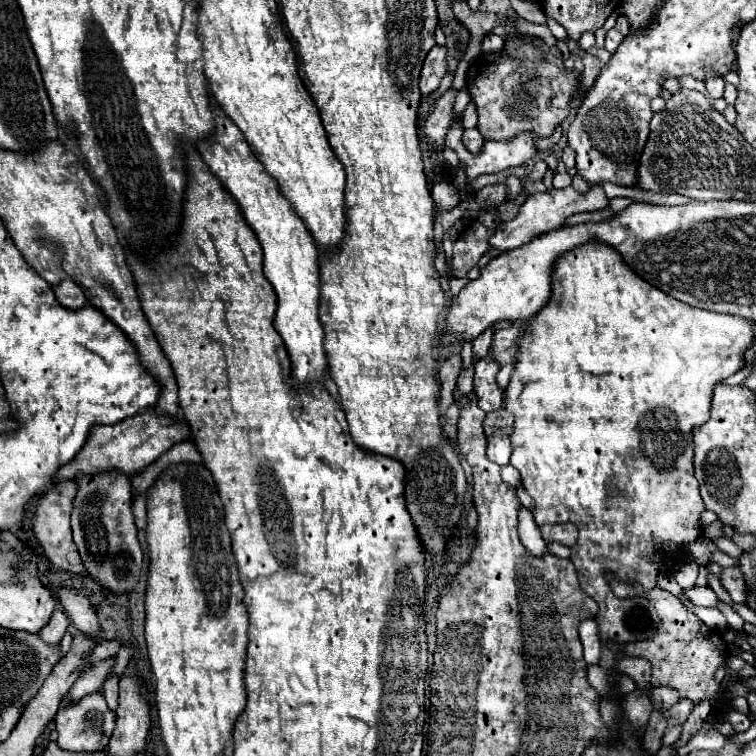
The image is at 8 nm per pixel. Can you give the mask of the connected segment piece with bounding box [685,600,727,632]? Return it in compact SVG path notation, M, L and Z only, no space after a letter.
M685 600L685 604L687 604L687 608L693 610L711 630L717 630L717 632L725 632L725 630L727 630L727 620L725 620L725 616L721 614L719 608L695 608L695 606L693 606L691 602L687 602L687 600Z

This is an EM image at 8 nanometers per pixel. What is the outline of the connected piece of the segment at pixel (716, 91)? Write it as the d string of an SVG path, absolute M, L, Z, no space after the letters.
M722 77L710 78L705 82L706 89L713 99L723 96L725 82Z

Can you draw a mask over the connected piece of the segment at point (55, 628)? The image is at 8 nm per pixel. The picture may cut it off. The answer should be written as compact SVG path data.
M55 610L53 616L51 616L51 620L49 620L49 624L39 632L41 640L45 644L49 644L49 646L57 646L61 642L61 638L63 638L65 630L67 630L67 624L69 624L67 616L63 612L57 612Z

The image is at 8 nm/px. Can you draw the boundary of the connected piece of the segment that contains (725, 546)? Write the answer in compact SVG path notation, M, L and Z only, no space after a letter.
M721 537L713 542L722 552L725 552L735 558L739 558L744 552L741 548L734 544L730 538L727 537Z

